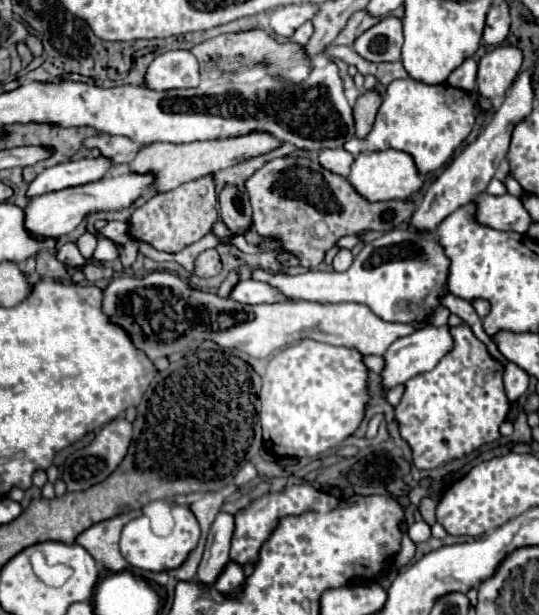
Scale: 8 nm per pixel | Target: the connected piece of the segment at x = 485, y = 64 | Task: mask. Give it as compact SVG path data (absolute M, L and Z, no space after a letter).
M496 46L478 64L478 92L484 98L504 96L522 66L522 50L516 46Z

